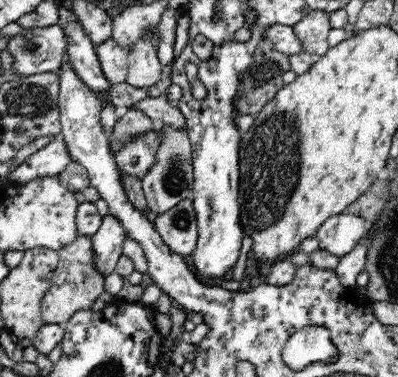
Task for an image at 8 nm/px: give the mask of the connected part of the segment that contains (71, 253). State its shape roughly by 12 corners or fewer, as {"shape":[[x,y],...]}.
{"shape":[[92,236],[58,251],[42,301],[45,324],[65,325],[106,291]]}

